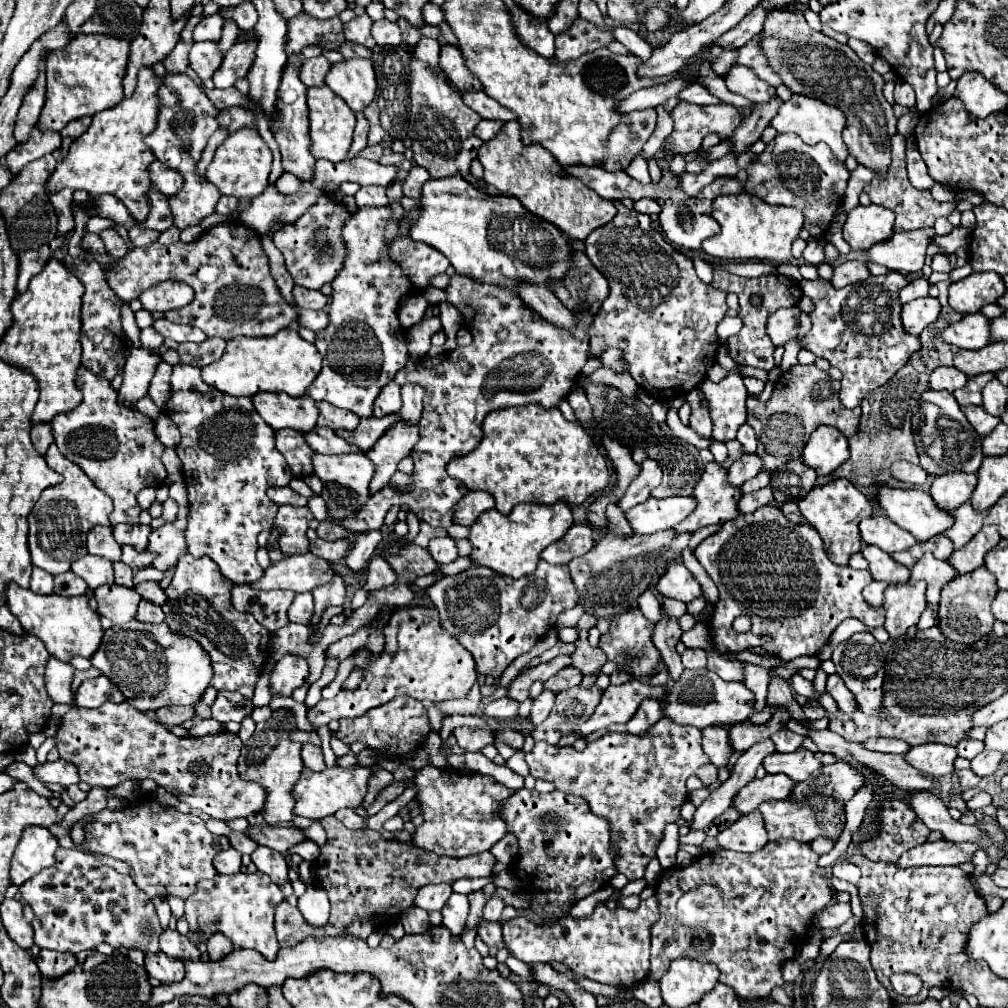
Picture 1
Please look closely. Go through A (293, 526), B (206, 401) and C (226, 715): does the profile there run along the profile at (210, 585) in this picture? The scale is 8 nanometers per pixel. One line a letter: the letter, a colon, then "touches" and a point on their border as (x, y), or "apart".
A: apart
B: touches (212, 561)
C: touches (235, 691)

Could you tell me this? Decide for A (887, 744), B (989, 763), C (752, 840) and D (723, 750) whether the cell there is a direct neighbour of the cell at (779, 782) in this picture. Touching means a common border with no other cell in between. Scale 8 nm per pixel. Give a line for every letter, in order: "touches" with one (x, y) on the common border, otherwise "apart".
A: apart
B: apart
C: touches (750, 812)
D: apart

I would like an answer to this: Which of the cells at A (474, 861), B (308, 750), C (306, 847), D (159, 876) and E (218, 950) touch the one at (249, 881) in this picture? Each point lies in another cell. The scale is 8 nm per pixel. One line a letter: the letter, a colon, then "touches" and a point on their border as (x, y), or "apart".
A: touches (273, 924)
B: apart
C: apart
D: touches (198, 882)
E: touches (223, 936)

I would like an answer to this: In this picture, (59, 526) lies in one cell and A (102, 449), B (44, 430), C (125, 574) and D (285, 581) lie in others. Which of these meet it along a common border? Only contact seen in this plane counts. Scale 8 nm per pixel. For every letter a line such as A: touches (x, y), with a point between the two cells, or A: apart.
A: touches (89, 478)
B: touches (48, 448)
C: apart
D: apart

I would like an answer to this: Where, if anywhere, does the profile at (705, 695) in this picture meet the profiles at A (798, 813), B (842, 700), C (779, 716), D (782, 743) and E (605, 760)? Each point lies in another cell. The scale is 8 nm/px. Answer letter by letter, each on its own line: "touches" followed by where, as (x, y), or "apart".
A: apart
B: apart
C: touches (737, 723)
D: apart
E: touches (682, 724)

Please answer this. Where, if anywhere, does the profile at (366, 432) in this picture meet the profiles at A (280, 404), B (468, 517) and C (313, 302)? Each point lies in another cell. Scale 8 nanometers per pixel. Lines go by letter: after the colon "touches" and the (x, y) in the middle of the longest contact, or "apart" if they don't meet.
A: apart
B: apart
C: apart

